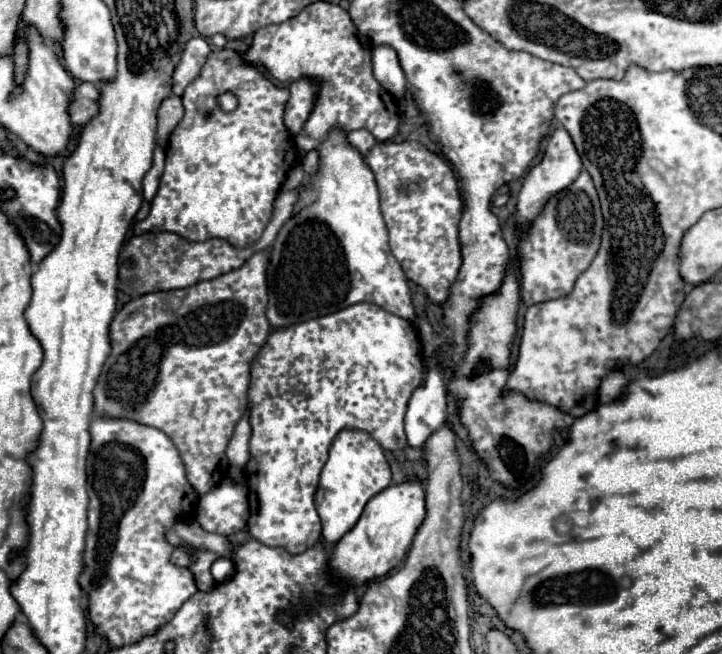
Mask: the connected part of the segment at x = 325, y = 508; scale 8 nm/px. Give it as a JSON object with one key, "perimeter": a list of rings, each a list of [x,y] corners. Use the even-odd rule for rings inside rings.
{"perimeter":[[[340,430],[332,440],[328,462],[322,468],[314,504],[322,522],[322,538],[330,544],[338,542],[360,518],[366,502],[390,486],[390,466],[380,444],[362,430]]]}

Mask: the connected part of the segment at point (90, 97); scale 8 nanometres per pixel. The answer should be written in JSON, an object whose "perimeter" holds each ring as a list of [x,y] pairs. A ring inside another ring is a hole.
{"perimeter":[[[76,82],[72,90],[72,102],[68,106],[68,114],[72,124],[84,126],[98,112],[98,88],[90,82]]]}

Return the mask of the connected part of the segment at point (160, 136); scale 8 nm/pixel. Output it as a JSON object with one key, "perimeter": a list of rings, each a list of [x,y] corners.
{"perimeter":[[[170,94],[157,111],[157,144],[162,148],[167,148],[168,136],[170,132],[176,128],[176,124],[182,120],[184,116],[184,108],[182,108],[182,100],[174,94]]]}

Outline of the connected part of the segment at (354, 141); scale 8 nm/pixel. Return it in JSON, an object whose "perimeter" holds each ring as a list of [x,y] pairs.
{"perimeter":[[[354,130],[348,134],[348,140],[352,146],[356,146],[362,154],[366,154],[374,144],[376,144],[376,138],[368,132],[368,130]]]}

